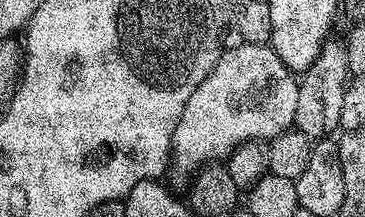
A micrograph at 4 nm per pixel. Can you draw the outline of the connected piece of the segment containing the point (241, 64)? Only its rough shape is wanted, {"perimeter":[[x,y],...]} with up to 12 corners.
{"perimeter":[[272,46],[222,51],[173,130],[189,177],[293,127],[298,76]]}

